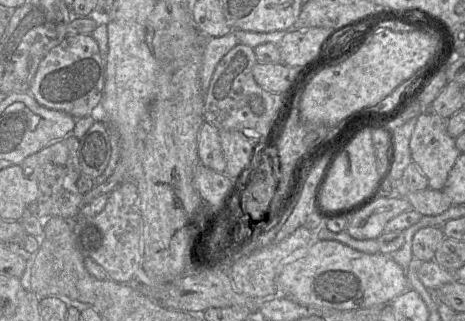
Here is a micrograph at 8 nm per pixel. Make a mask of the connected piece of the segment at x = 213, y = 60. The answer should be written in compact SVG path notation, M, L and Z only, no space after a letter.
M234 32L221 37L207 37L202 67L200 70L200 83L205 97L213 72L221 58L239 43Z

